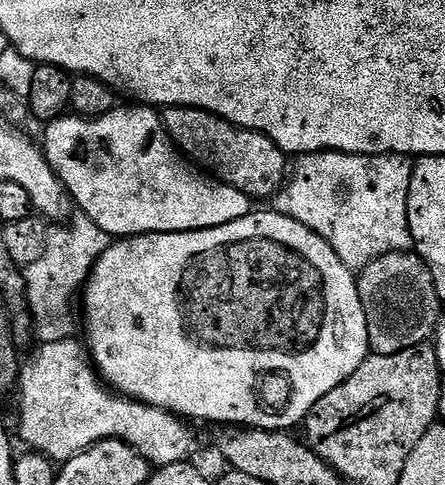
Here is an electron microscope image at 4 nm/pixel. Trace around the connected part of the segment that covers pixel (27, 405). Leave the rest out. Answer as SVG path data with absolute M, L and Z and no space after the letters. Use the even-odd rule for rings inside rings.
M68 341L65 345L48 345L40 349L20 370L18 394L20 393L20 437L28 444L29 450L43 453L56 463L70 460L74 455L83 453L100 441L113 439L124 441L136 450L149 465L178 465L189 460L196 449L196 437L192 434L193 426L177 414L169 413L153 405L144 405L131 397L122 397L105 385L94 368L91 356L83 344Z

